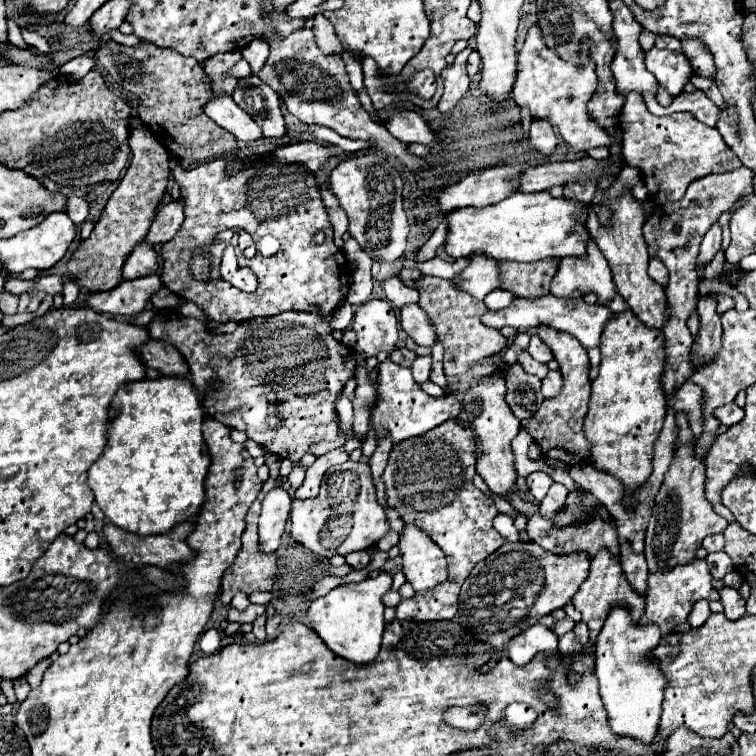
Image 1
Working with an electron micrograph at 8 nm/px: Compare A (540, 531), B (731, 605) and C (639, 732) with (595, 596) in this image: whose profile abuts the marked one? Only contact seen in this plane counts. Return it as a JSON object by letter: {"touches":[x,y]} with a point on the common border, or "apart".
{"A":{"touches":[607,550]},"B":"apart","C":{"touches":[608,614]}}

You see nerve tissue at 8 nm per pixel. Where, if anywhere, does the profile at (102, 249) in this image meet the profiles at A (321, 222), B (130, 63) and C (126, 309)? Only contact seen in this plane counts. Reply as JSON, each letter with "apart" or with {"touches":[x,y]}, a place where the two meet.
{"A":{"touches":[170,169]},"B":{"touches":[158,141]},"C":{"touches":[105,290]}}

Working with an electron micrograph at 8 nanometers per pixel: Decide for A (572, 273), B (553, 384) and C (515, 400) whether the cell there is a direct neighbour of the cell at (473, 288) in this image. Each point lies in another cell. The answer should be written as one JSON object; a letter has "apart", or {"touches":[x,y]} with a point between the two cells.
{"A":"apart","B":"apart","C":"apart"}

